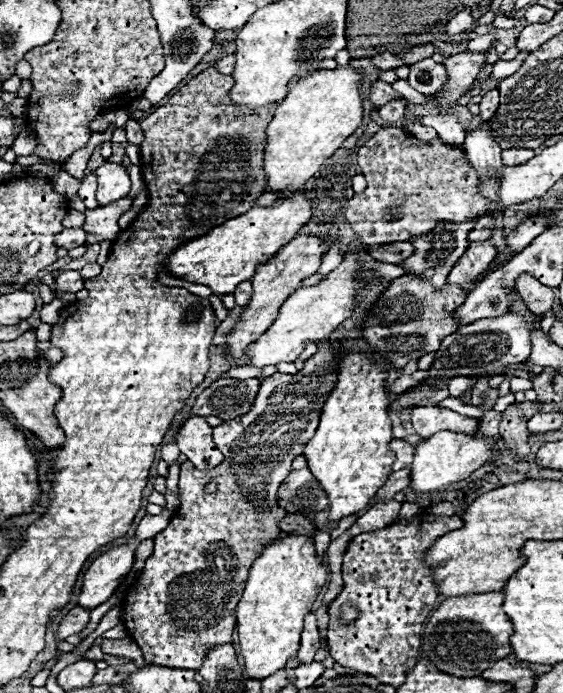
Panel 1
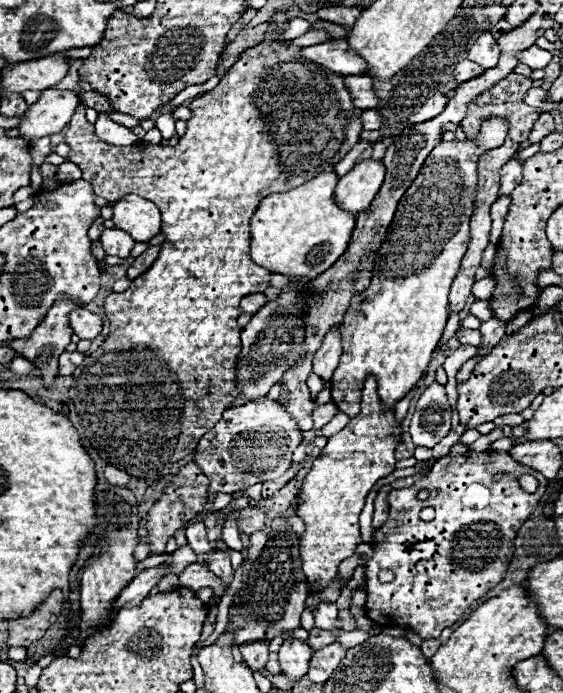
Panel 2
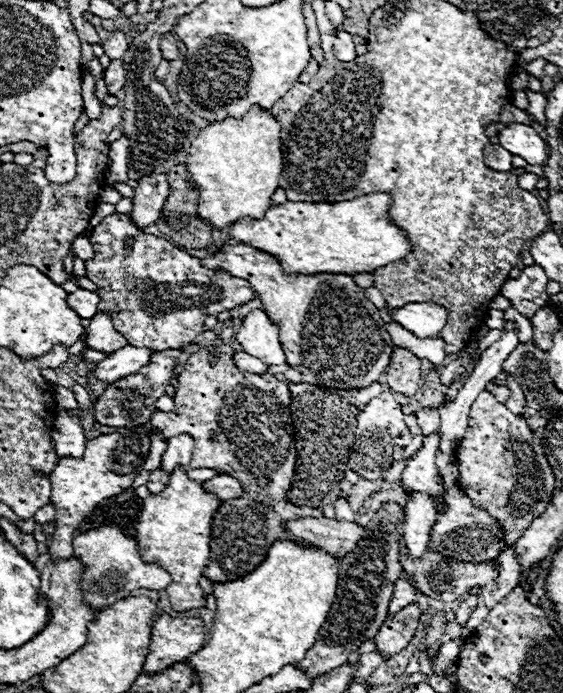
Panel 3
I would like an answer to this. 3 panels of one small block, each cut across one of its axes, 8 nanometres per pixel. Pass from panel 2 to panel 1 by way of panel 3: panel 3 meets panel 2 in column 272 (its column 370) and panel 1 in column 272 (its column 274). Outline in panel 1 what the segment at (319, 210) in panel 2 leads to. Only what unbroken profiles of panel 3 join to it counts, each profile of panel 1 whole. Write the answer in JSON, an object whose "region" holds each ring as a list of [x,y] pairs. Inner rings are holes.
{"region":[[[294,192],[282,202],[266,208],[252,208],[244,216],[236,216],[226,224],[210,230],[206,236],[182,244],[168,258],[168,268],[176,278],[210,286],[216,296],[232,294],[234,288],[254,276],[260,264],[266,264],[300,228],[310,220],[312,210],[304,192]]]}

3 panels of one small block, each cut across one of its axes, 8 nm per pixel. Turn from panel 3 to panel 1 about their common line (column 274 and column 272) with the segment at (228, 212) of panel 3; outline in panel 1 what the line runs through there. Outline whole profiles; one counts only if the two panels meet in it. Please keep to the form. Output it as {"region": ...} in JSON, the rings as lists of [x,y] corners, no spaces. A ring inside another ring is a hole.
{"region":[[[336,66],[334,70],[314,70],[306,78],[294,80],[284,102],[278,104],[272,122],[266,128],[268,144],[264,154],[264,172],[268,174],[268,190],[284,190],[288,198],[300,190],[308,178],[330,158],[342,142],[356,132],[364,118],[364,98],[360,94],[362,70]]]}

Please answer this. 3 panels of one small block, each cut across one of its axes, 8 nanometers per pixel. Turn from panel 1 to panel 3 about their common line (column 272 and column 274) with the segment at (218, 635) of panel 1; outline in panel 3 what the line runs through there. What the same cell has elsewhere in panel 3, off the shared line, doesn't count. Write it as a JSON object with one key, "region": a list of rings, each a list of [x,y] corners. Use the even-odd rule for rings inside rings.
{"region":[[[230,344],[222,346],[204,346],[194,352],[184,364],[184,372],[178,376],[178,388],[174,396],[174,412],[156,412],[150,420],[152,428],[160,430],[164,436],[190,434],[196,442],[190,468],[220,468],[230,476],[238,478],[246,490],[246,496],[238,500],[224,502],[212,522],[212,540],[210,540],[210,562],[204,568],[204,576],[212,582],[228,582],[236,580],[252,568],[256,568],[268,554],[268,548],[276,540],[290,540],[292,534],[284,530],[286,520],[294,520],[300,516],[322,516],[318,508],[296,508],[294,504],[284,500],[286,490],[292,484],[294,464],[296,464],[296,448],[294,436],[288,428],[294,428],[292,416],[288,412],[288,404],[292,400],[288,380],[284,374],[252,374],[242,372],[234,364],[234,348]],[[216,354],[218,362],[210,364],[210,356]],[[244,508],[244,510],[240,510]]]}

